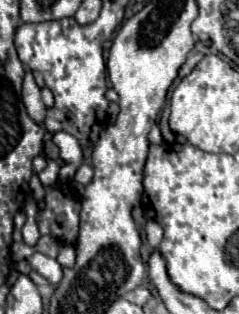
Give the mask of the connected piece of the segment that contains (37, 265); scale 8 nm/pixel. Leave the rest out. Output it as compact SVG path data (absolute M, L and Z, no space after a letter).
M34 252L28 262L30 262L32 270L42 274L52 284L58 284L62 280L62 266L54 258L50 258L50 256L42 254L42 252Z

